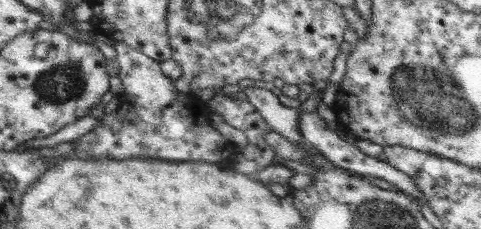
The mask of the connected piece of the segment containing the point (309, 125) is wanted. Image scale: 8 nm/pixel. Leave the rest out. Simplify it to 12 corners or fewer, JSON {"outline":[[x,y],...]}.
{"outline":[[301,111],[304,143],[334,166],[379,178],[425,203],[413,179],[363,154],[316,112]]}

